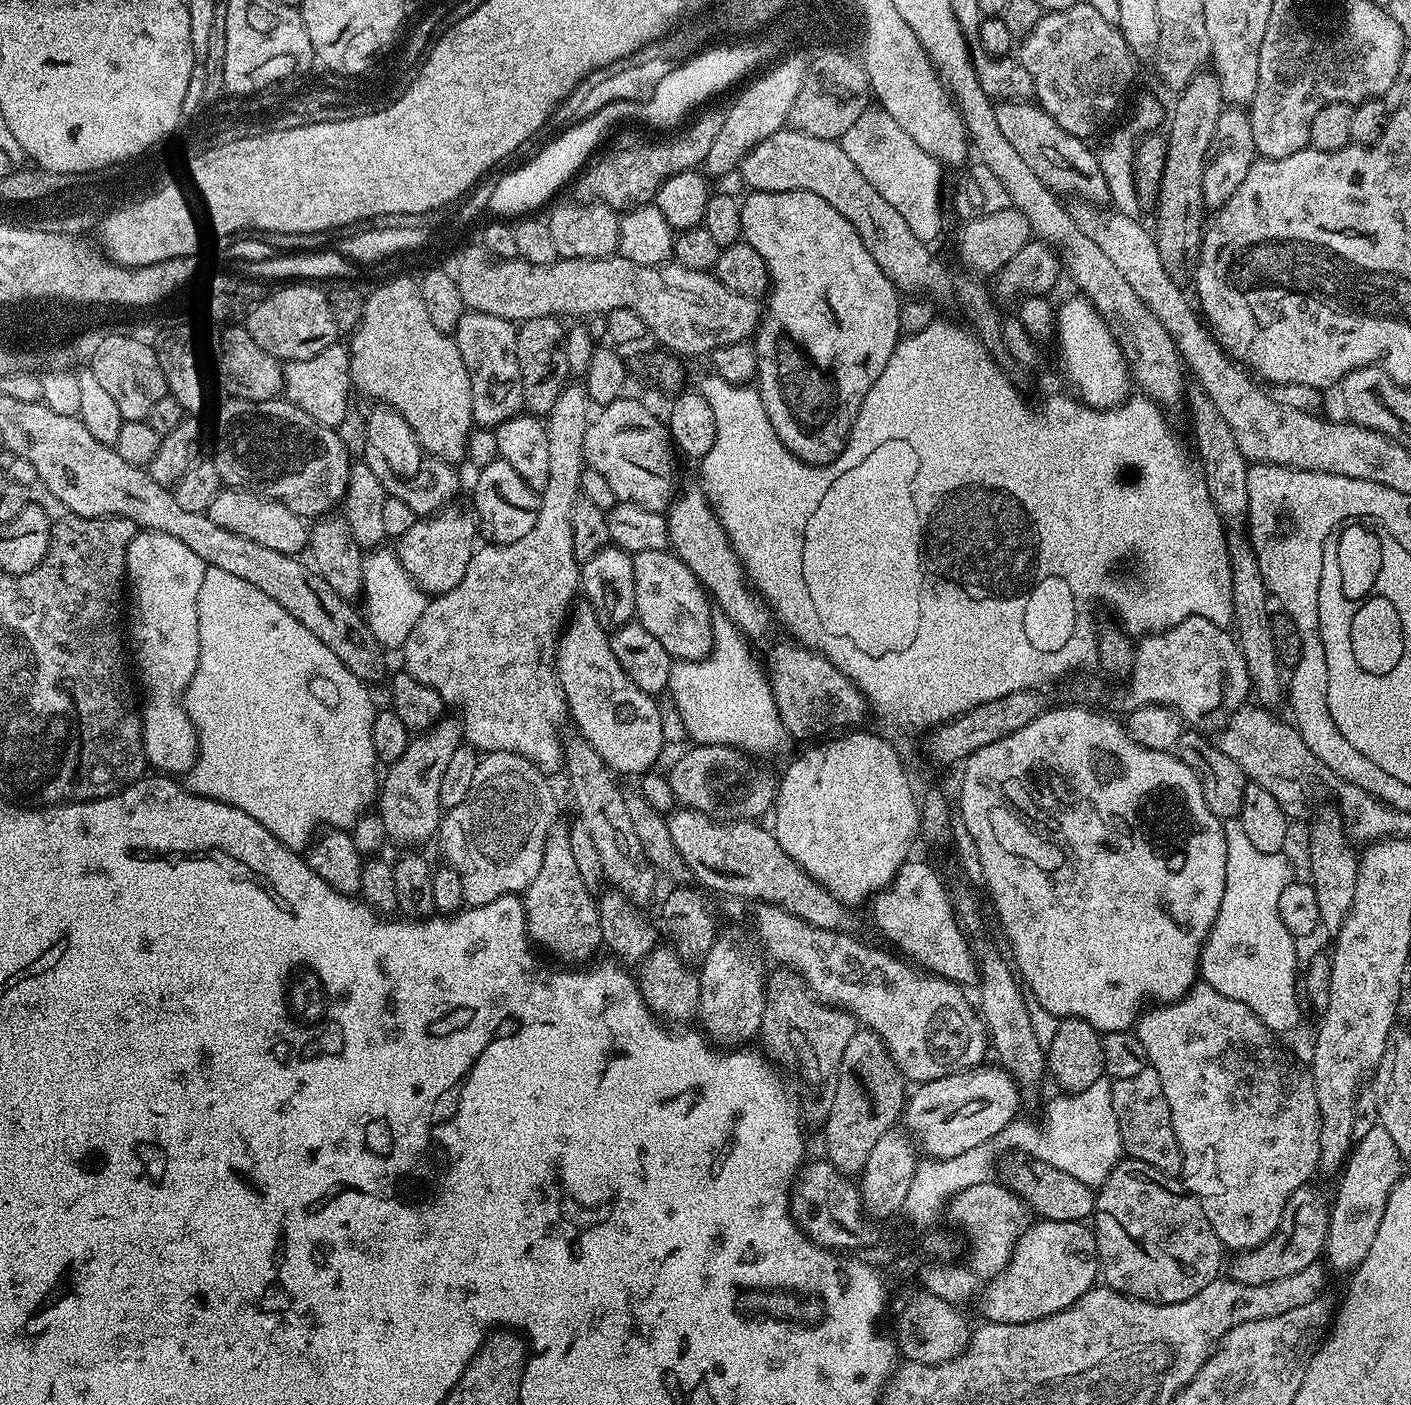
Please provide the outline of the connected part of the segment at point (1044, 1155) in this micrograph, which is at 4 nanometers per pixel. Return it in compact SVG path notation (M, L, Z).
M1102 1078L1094 1086L1071 1094L1060 1094L1060 1128L1058 1128L1058 1094L1047 1101L1040 1124L1032 1120L1016 1118L1002 1133L1002 1141L1008 1148L1033 1160L1041 1160L1066 1174L1078 1178L1078 1182L1099 1186L1122 1158L1124 1147L1118 1130L1118 1118L1114 1118L1112 1080Z

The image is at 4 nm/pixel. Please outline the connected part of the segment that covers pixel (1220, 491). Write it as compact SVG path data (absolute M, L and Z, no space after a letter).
M1192 382L1186 388L1186 404L1188 400L1188 410L1192 414L1192 432L1196 435L1196 452L1200 455L1198 468L1202 473L1202 479L1208 497L1211 498L1217 513L1225 521L1243 521L1248 514L1248 470L1249 461L1238 450L1238 442L1234 442L1234 434L1224 420L1221 420L1216 407L1202 390L1202 386Z

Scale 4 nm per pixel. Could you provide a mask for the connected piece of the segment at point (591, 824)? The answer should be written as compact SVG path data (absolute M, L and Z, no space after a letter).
M572 734L563 741L563 767L568 767L568 784L572 787L572 796L576 799L576 808L580 811L579 823L590 830L594 837L594 846L598 846L598 855L602 857L605 877L613 880L615 889L630 897L636 904L647 905L656 888L657 869L648 861L642 850L642 842L638 842L638 834L634 834L634 822L630 822L630 814L626 814L625 793L616 785L617 777L606 762L586 742L583 736Z

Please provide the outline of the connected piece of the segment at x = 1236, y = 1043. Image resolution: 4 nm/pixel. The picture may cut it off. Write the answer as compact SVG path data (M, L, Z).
M1203 982L1193 984L1191 990L1189 990L1181 1000L1174 1000L1171 1004L1157 1003L1155 1006L1141 1011L1134 1025L1134 1031L1136 1037L1138 1037L1146 1046L1148 1063L1154 1070L1158 1070L1158 1078L1162 1078L1162 1094L1166 1094L1166 1102L1170 1102L1170 1122L1172 1123L1172 1129L1174 1130L1176 1141L1178 1142L1180 1153L1182 1154L1182 1166L1180 1167L1180 1172L1182 1173L1182 1183L1185 1189L1200 1199L1202 1210L1206 1214L1206 1218L1211 1222L1214 1234L1218 1234L1220 1243L1225 1249L1232 1248L1231 1250L1243 1250L1245 1248L1257 1248L1262 1242L1269 1240L1273 1233L1276 1232L1276 1228L1280 1224L1280 1219L1282 1218L1282 1210L1286 1206L1290 1194L1294 1194L1294 1190L1298 1190L1304 1184L1309 1183L1309 1181L1313 1179L1311 1176L1314 1174L1317 1175L1318 1172L1318 1165L1320 1163L1320 1115L1318 1114L1318 1098L1314 1094L1314 1082L1312 1081L1311 1071L1309 1071L1305 1065L1303 1068L1302 1065L1295 1064L1295 1062L1288 1057L1287 1050L1276 1041L1279 1039L1277 1039L1271 1030L1260 1021L1260 1019L1254 1014L1254 1010L1250 1010L1250 1006L1246 1006L1234 998L1226 998L1226 994L1214 990L1214 986L1210 986Z

